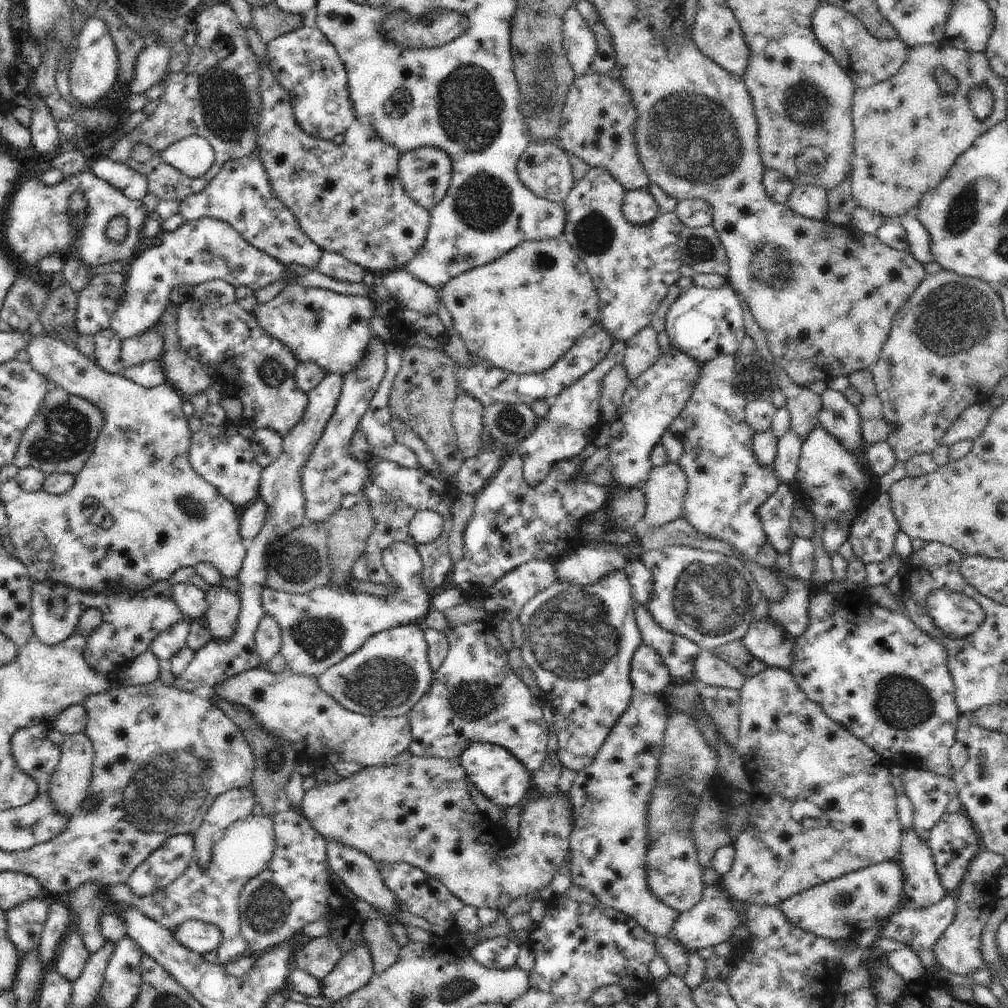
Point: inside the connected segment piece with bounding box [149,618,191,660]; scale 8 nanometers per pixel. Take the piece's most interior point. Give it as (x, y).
(167, 644)

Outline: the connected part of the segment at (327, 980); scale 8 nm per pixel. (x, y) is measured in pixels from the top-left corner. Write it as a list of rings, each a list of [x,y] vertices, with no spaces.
[[[360,942],[348,954],[340,957],[332,972],[325,976],[322,984],[322,996],[328,1001],[338,1002],[345,996],[366,986],[374,972],[374,962],[366,942]]]

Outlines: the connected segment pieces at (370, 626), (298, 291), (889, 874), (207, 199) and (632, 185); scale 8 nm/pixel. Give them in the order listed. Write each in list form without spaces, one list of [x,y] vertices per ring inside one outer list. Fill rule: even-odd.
[[[394,541],[389,544],[383,551],[383,565],[397,587],[387,597],[352,592],[347,586],[328,585],[302,595],[264,587],[261,596],[264,610],[274,616],[281,628],[279,653],[294,674],[322,676],[328,668],[362,648],[371,636],[426,618],[433,598],[423,586],[423,564],[414,543]]]
[[[300,284],[286,286],[282,292],[257,305],[252,314],[263,330],[280,340],[299,362],[316,362],[328,374],[352,372],[364,358],[368,342],[374,335],[370,322],[376,313],[375,300],[366,296],[350,296],[324,288],[308,288]]]
[[[897,859],[873,864],[866,868],[845,874],[840,878],[829,880],[828,882],[813,886],[804,892],[795,894],[779,904],[778,908],[786,916],[786,920],[806,932],[811,932],[819,937],[832,940],[858,940],[860,935],[876,924],[884,925],[888,918],[897,911],[902,900],[902,886],[904,884],[904,875],[902,867]]]
[[[258,150],[239,159],[224,162],[218,174],[199,192],[180,201],[178,209],[185,221],[214,218],[231,224],[248,244],[285,264],[300,264],[315,270],[322,258],[322,250],[300,228],[292,210],[284,206],[272,192],[266,167],[258,158]]]
[[[584,74],[580,78],[575,78],[570,90],[568,91],[564,108],[562,108],[560,116],[559,131],[555,141],[569,155],[574,154],[589,164],[591,167],[605,168],[626,191],[646,189],[651,183],[640,158],[636,152],[636,138],[634,138],[634,130],[636,130],[636,106],[632,102],[630,92],[622,86],[620,80],[611,80],[609,74]]]

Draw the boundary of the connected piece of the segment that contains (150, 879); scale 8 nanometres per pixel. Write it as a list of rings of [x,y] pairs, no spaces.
[[[194,832],[169,838],[132,872],[126,884],[136,900],[164,890],[186,872],[194,856],[194,839]]]

